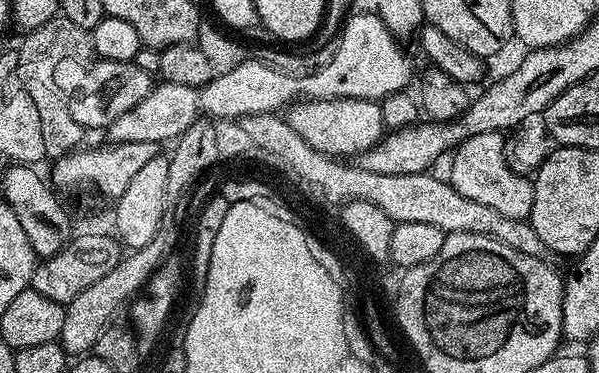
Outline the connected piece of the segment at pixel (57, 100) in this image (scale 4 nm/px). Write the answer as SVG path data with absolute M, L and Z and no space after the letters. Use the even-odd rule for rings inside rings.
M62 16L50 18L45 24L41 24L38 30L32 30L26 35L23 43L17 46L19 52L19 78L29 92L35 104L39 106L41 116L42 139L45 140L45 154L48 159L62 158L64 154L82 147L85 127L77 124L73 116L69 116L69 108L58 92L52 93L53 75L55 66L61 64L61 60L68 53L67 46L74 42L84 41L85 32L73 24L73 20ZM47 93L52 93L50 98Z

